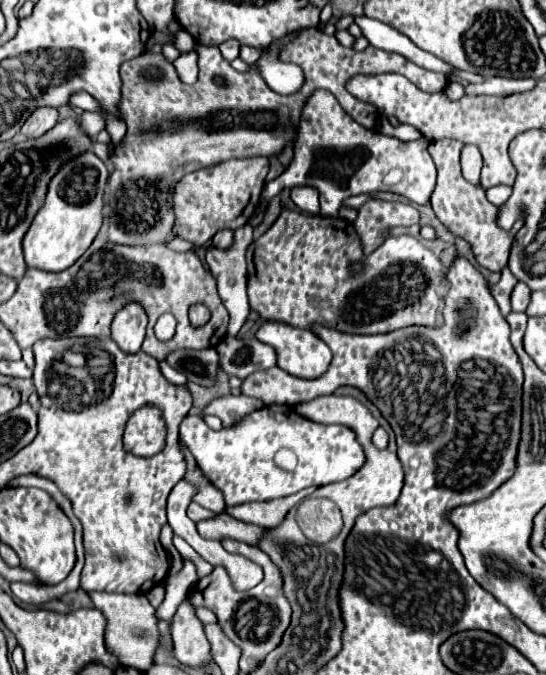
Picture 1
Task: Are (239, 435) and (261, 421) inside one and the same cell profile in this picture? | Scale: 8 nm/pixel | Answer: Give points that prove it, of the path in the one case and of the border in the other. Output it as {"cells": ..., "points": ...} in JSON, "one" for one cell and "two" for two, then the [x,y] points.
{"cells":"one","points":[[251,432]]}

